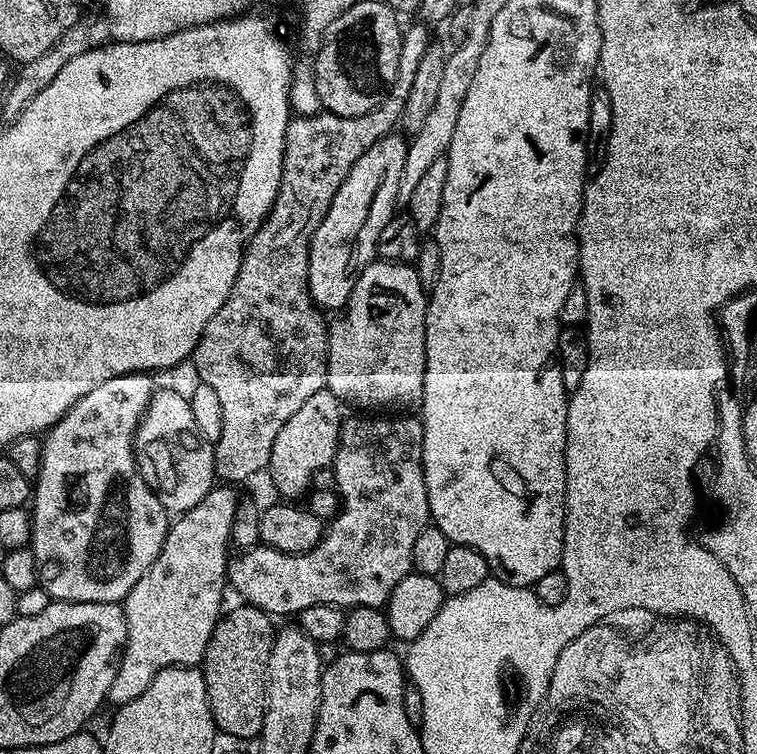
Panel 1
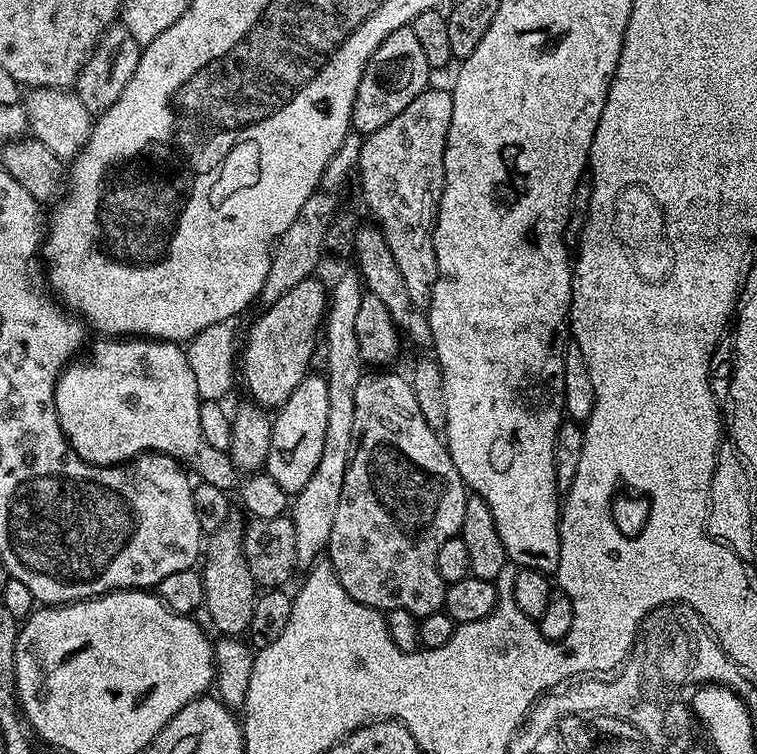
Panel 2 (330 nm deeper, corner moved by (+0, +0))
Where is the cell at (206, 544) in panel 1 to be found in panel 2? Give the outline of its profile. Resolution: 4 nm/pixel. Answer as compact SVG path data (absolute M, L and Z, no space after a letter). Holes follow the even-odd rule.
M309 374L304 377L304 381L286 398L286 402L281 404L275 413L272 422L272 441L268 451L268 462L266 474L282 486L290 494L298 493L306 482L310 482L310 474L318 470L318 458L322 458L322 446L326 442L326 418L330 415L330 390L328 389L327 379L320 374Z

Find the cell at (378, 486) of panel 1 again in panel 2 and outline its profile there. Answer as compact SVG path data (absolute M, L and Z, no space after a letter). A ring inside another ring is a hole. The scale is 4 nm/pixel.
M372 370L361 375L358 390L354 390L354 447L352 457L346 470L346 482L342 482L342 498L338 501L338 511L334 514L334 526L330 530L330 542L326 549L327 563L332 565L334 574L338 574L338 582L342 582L342 590L354 598L354 602L362 602L371 608L378 608L387 614L390 610L410 610L417 618L423 618L441 611L444 607L444 589L446 587L442 574L438 574L438 550L446 538L460 535L462 514L466 514L466 502L469 491L464 480L458 474L454 462L448 453L447 443L441 433L435 432L422 418L422 409L414 399L414 390L407 375L399 376L392 370Z

